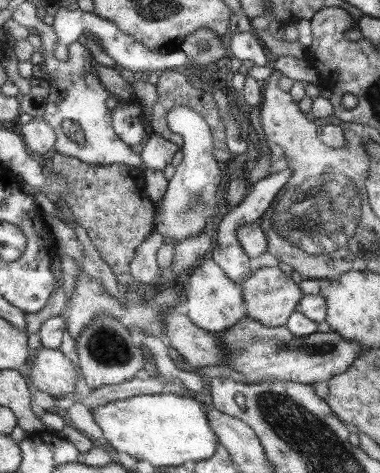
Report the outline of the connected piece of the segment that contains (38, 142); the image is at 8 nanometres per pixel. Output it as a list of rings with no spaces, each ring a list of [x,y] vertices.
[[[33,117],[28,123],[16,127],[16,132],[21,134],[24,144],[34,155],[47,157],[53,152],[55,132],[42,117]]]

